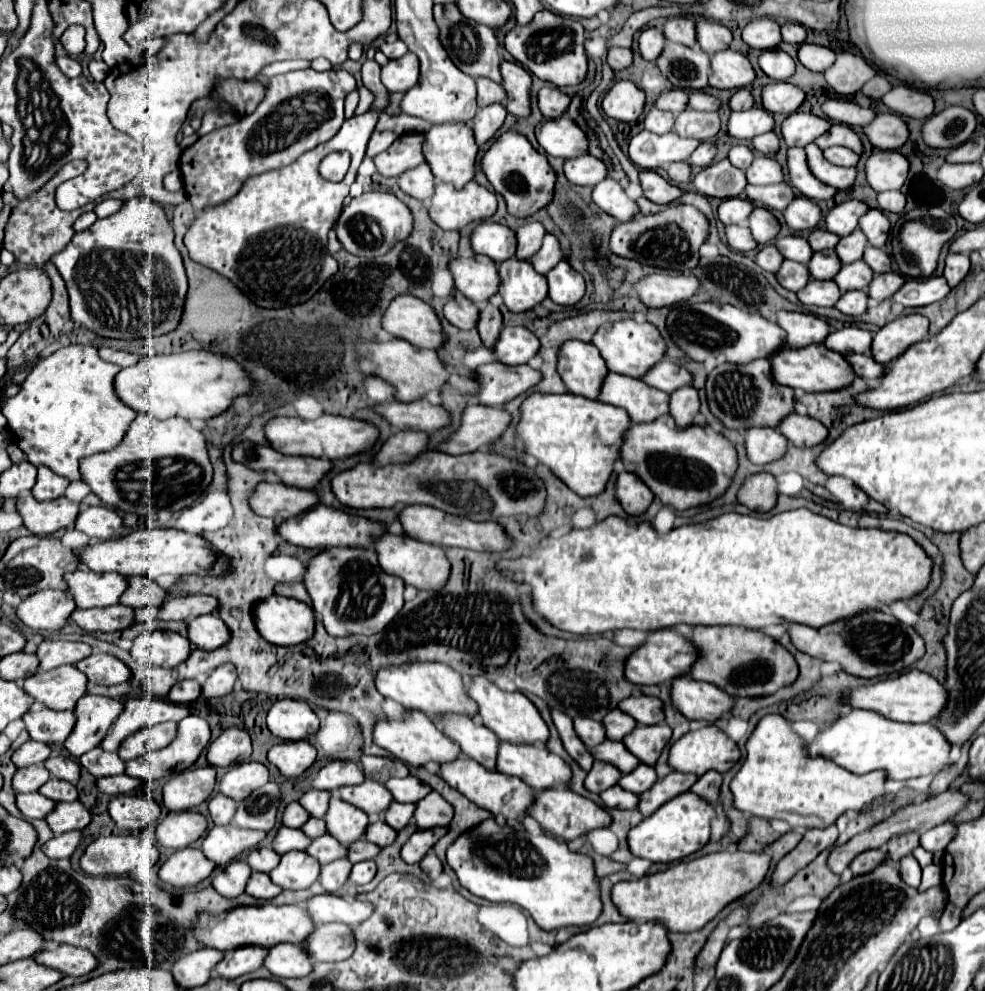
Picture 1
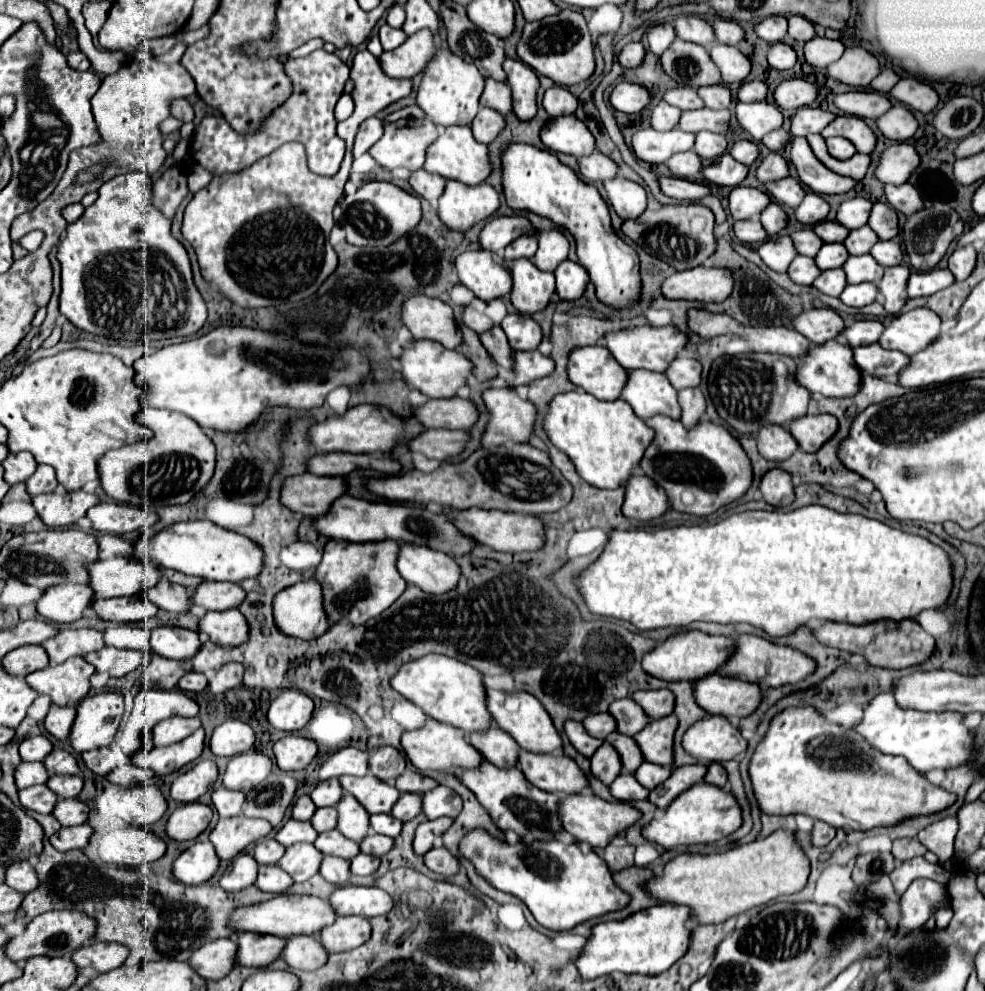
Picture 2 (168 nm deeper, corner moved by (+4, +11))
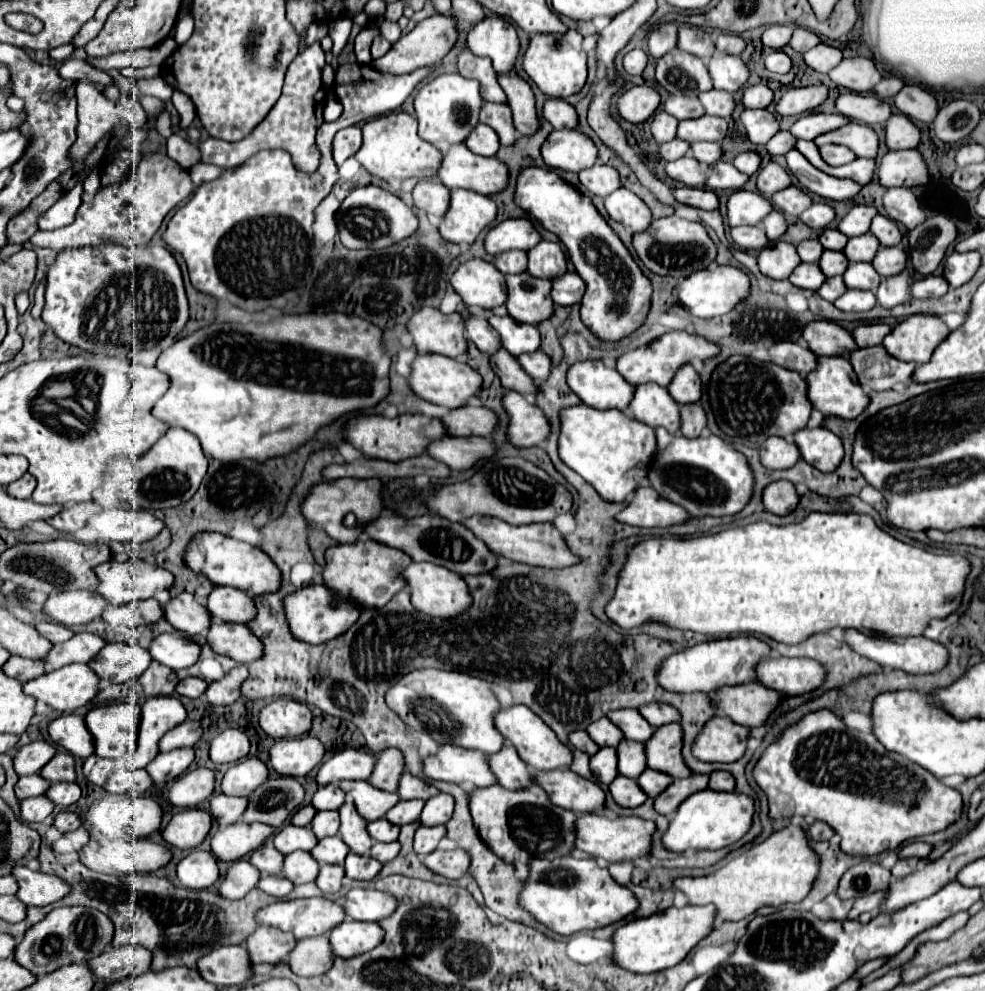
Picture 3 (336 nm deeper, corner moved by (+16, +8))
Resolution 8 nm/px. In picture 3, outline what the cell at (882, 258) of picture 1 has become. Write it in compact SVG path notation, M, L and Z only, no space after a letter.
M882 247L876 255L876 259L872 261L874 269L878 271L878 275L882 277L892 277L902 273L908 267L908 253L904 251L904 247Z

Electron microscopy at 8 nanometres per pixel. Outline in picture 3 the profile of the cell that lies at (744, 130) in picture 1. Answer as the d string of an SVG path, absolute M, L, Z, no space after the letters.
M746 109L742 113L742 123L746 127L750 141L758 145L766 145L780 131L776 117L768 109L756 109L756 111Z

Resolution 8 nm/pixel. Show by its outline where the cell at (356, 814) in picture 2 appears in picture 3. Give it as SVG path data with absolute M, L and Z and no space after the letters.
M346 799L346 803L338 809L340 813L340 829L338 835L342 841L354 851L354 853L370 853L374 839L368 835L366 825L368 821L356 811L352 799Z

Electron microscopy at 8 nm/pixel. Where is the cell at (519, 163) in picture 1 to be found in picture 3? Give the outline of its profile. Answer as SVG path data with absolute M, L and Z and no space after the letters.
M526 167L516 183L516 203L566 245L576 273L586 283L586 293L580 303L582 323L600 341L620 341L644 325L650 311L652 283L586 195L580 195L550 169Z

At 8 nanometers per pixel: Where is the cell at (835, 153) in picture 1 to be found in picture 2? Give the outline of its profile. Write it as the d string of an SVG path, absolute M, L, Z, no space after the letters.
M828 138L826 146L828 146L828 152L834 158L840 158L840 160L846 160L846 158L850 158L850 156L856 154L854 144L850 140L844 140L844 138Z

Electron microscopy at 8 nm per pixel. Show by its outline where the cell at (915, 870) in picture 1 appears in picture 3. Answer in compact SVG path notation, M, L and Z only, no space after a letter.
M878 891L876 895L864 895L864 897L856 899L856 901L854 901L854 907L852 907L850 913L848 913L848 919L858 919L864 911L874 913L876 907L880 905L880 901L884 899L884 895L886 895L886 891Z

